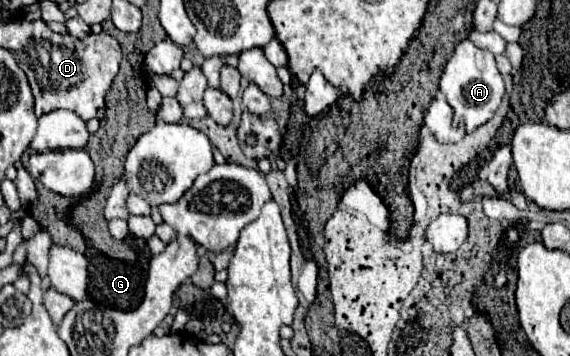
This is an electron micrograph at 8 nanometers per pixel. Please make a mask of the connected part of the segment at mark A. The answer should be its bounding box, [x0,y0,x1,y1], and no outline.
[440,38,504,132]

